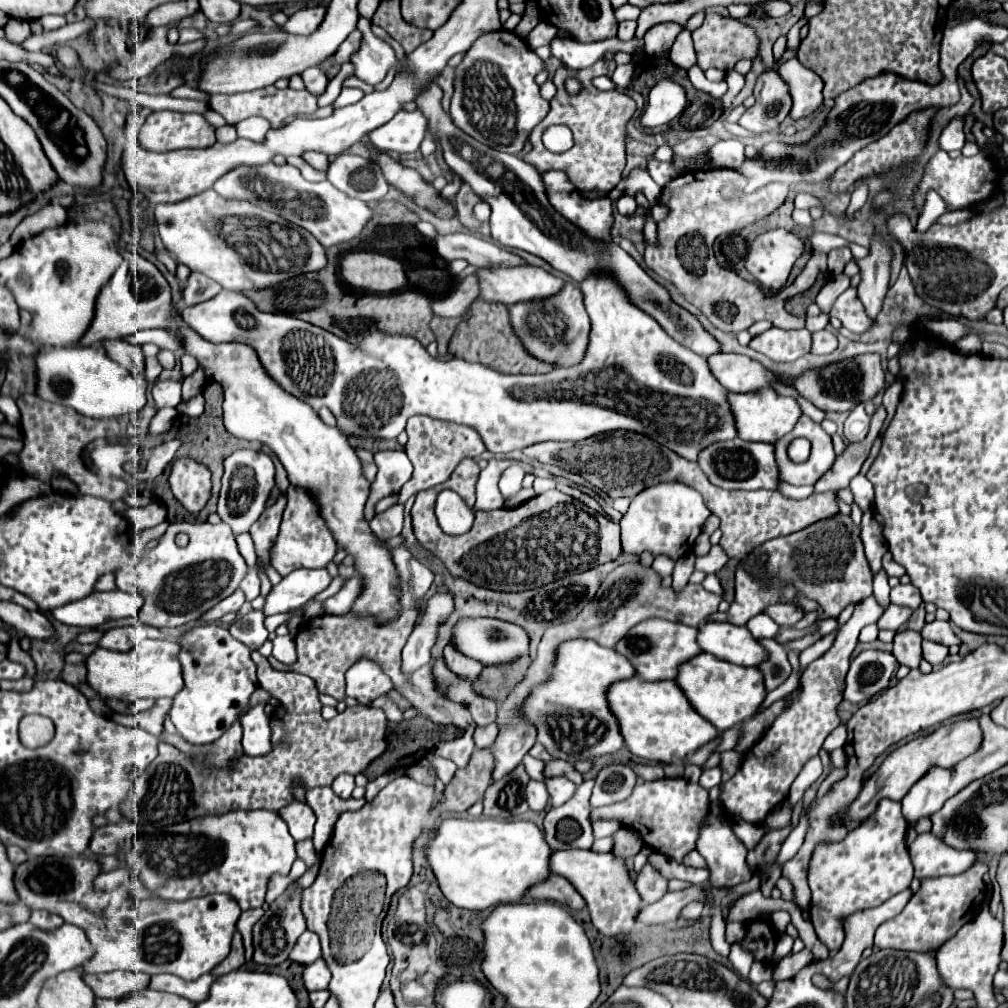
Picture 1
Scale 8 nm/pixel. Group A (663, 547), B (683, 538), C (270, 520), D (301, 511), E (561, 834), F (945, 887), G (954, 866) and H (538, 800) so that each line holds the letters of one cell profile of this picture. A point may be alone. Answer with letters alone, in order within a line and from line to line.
A B
C
D
E
F
G
H

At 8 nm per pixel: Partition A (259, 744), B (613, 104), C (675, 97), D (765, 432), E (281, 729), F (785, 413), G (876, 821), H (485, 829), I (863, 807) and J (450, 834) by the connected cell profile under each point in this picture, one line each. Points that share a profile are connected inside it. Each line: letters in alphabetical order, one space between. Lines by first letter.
A
B
C
D F
E
G
H J
I

